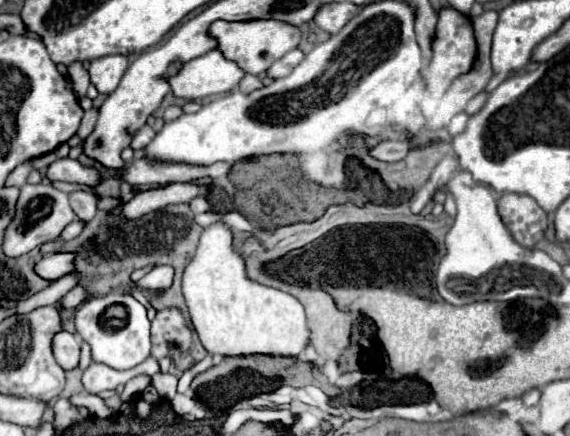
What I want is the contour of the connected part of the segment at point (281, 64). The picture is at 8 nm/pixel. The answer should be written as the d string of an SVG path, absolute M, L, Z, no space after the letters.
M295 48L295 50L287 52L281 60L273 62L271 68L267 70L267 76L269 76L269 78L275 78L275 80L277 80L277 78L283 78L283 76L287 76L301 60L303 60L303 52L301 52L299 48Z

